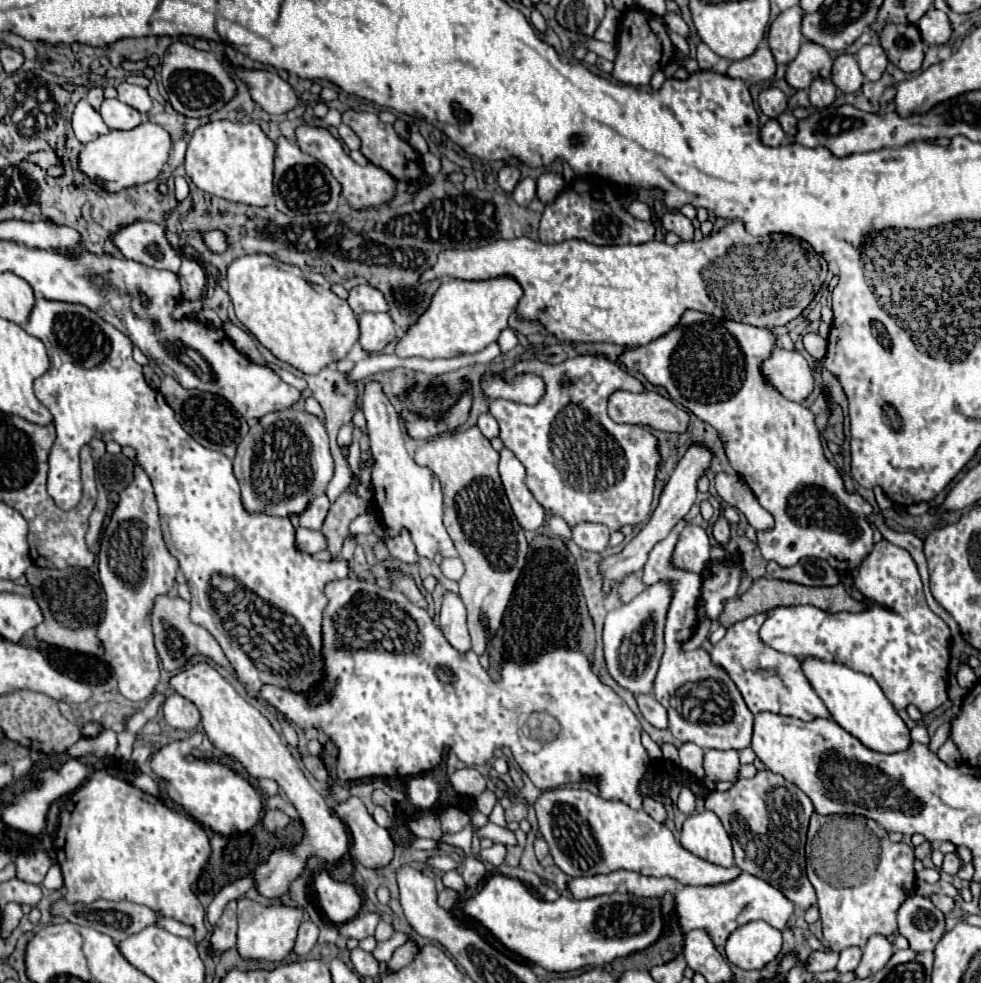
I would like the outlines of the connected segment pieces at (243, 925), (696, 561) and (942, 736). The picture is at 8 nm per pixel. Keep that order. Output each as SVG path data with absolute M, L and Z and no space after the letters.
M249 898L239 900L239 932L237 932L237 952L243 960L263 960L263 962L281 962L293 950L297 938L297 928L301 924L301 910L283 906L283 904L259 904Z
M687 524L673 552L673 562L677 562L677 566L681 566L683 570L695 570L697 574L701 574L705 562L709 562L709 552L711 542L707 532L701 526Z
M951 722L941 724L941 726L937 728L937 732L931 736L931 744L929 744L929 748L931 748L933 752L937 752L937 748L949 738L949 734L951 734Z

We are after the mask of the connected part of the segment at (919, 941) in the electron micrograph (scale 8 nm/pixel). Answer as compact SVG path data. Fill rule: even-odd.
M909 896L899 912L899 934L907 938L915 952L933 950L945 934L945 916L925 896Z

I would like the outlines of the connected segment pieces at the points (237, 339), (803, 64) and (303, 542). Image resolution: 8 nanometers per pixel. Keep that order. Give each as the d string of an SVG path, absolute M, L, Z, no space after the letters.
M225 322L225 334L231 338L233 346L235 346L241 354L245 354L249 360L253 360L253 362L257 362L257 364L261 364L261 366L263 366L263 364L269 366L267 360L259 354L253 338L251 338L247 332L243 332L241 328L237 328L237 326L231 324L231 322Z
M803 42L797 58L787 66L787 82L795 90L805 90L817 76L829 77L833 60L829 50L815 42Z
M297 528L297 536L295 536L295 544L301 552L307 554L315 554L319 550L325 550L325 536L317 530L305 530L305 528Z

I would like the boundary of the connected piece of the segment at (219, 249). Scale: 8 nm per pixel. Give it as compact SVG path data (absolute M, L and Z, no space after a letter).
M201 230L199 236L207 246L207 250L213 254L223 254L229 248L229 240L223 230Z

